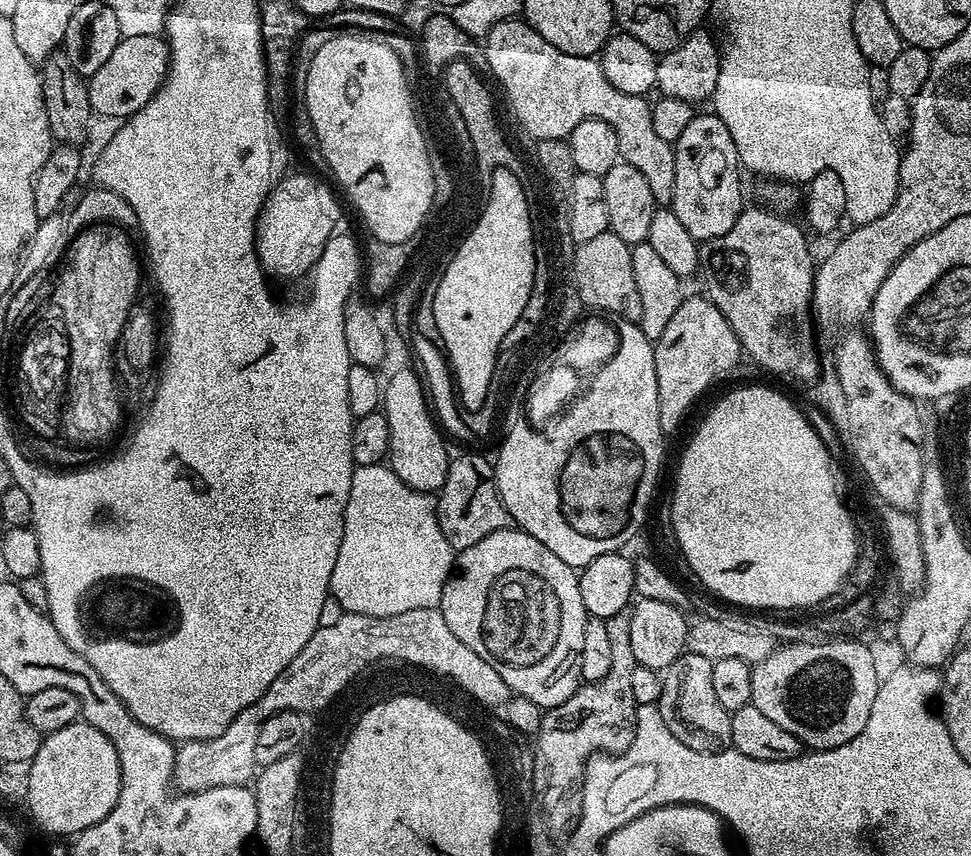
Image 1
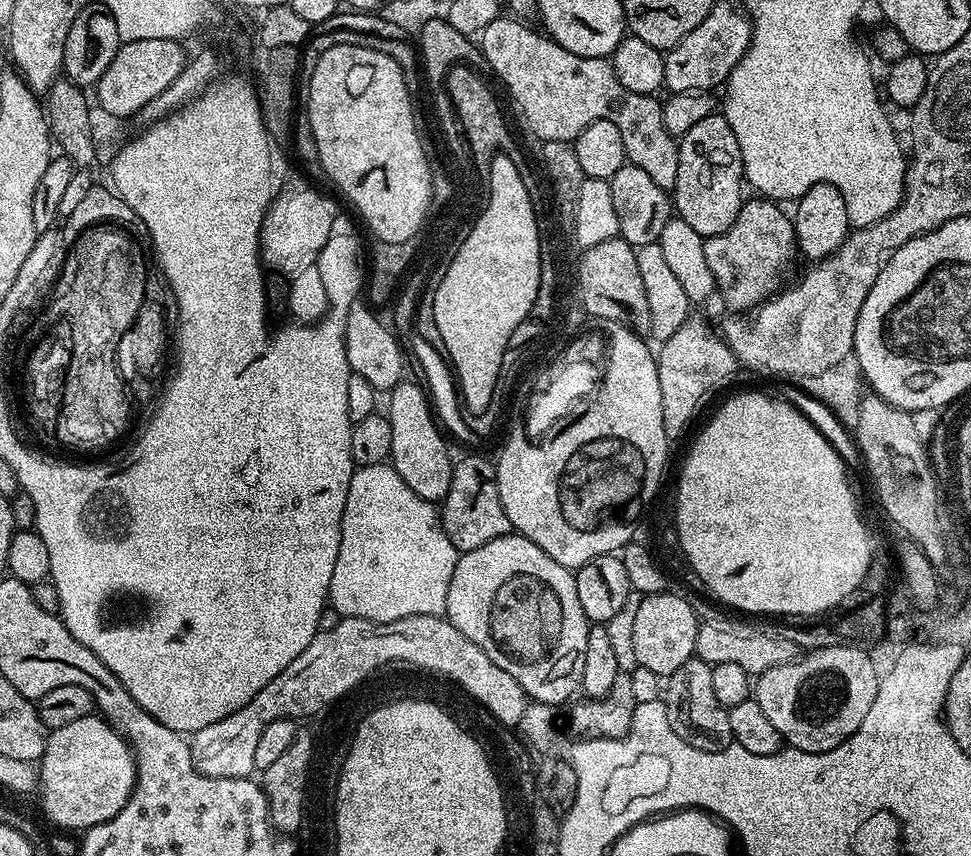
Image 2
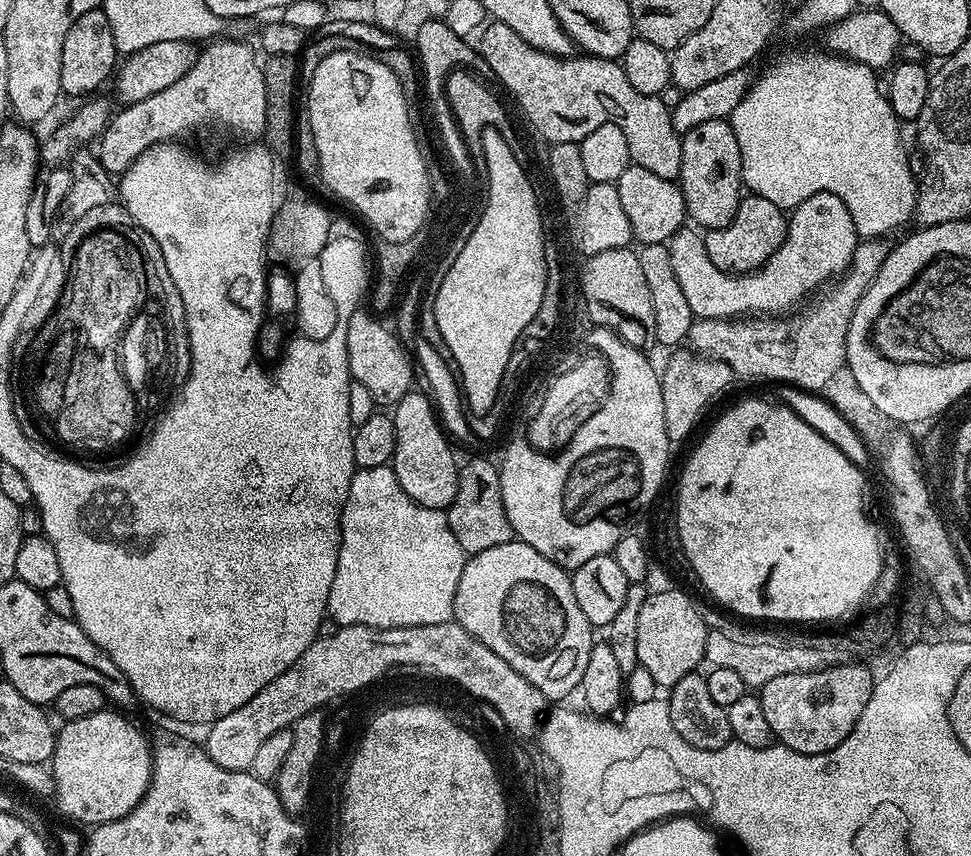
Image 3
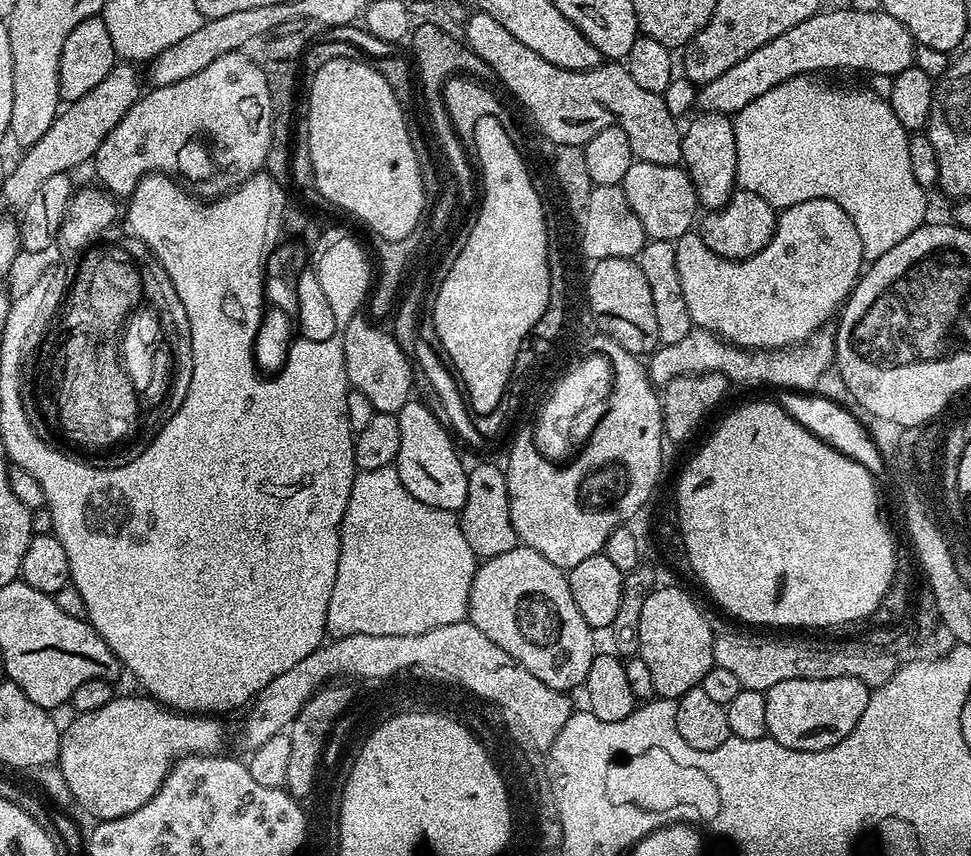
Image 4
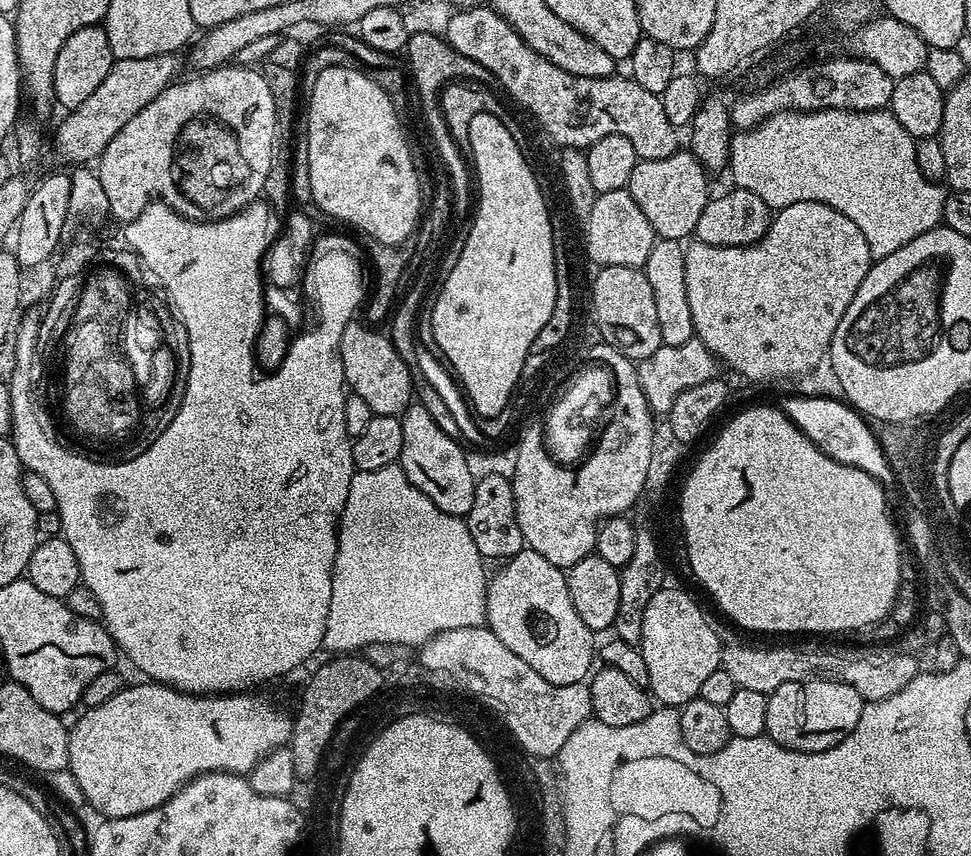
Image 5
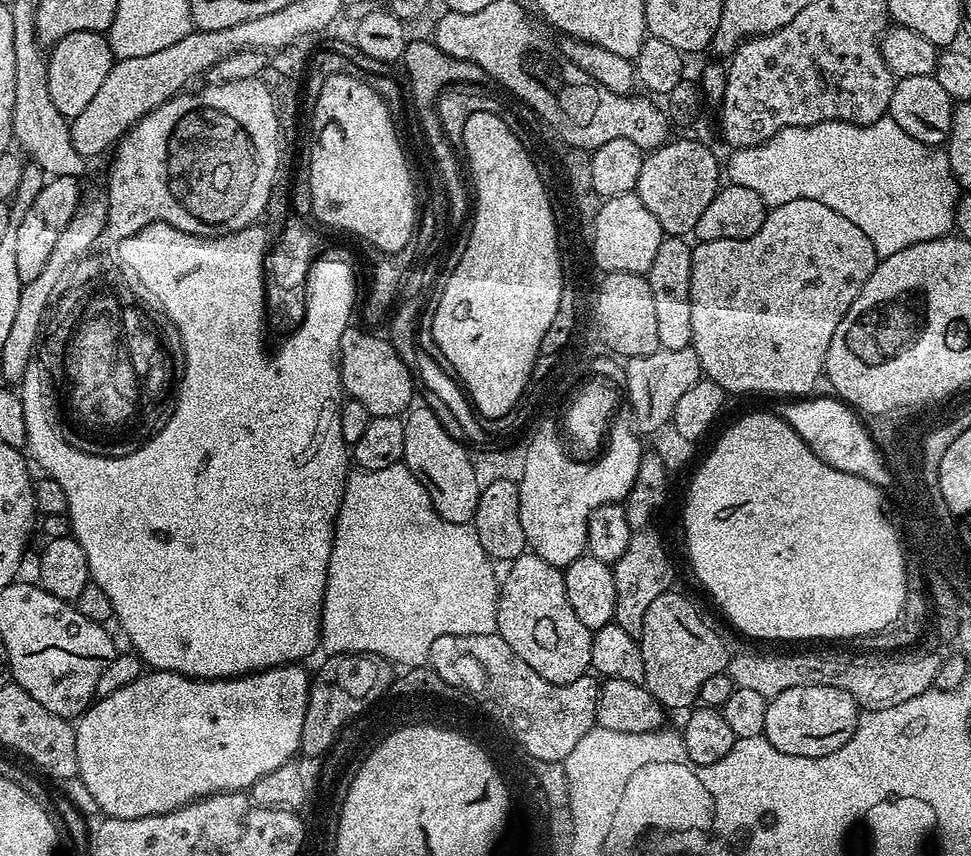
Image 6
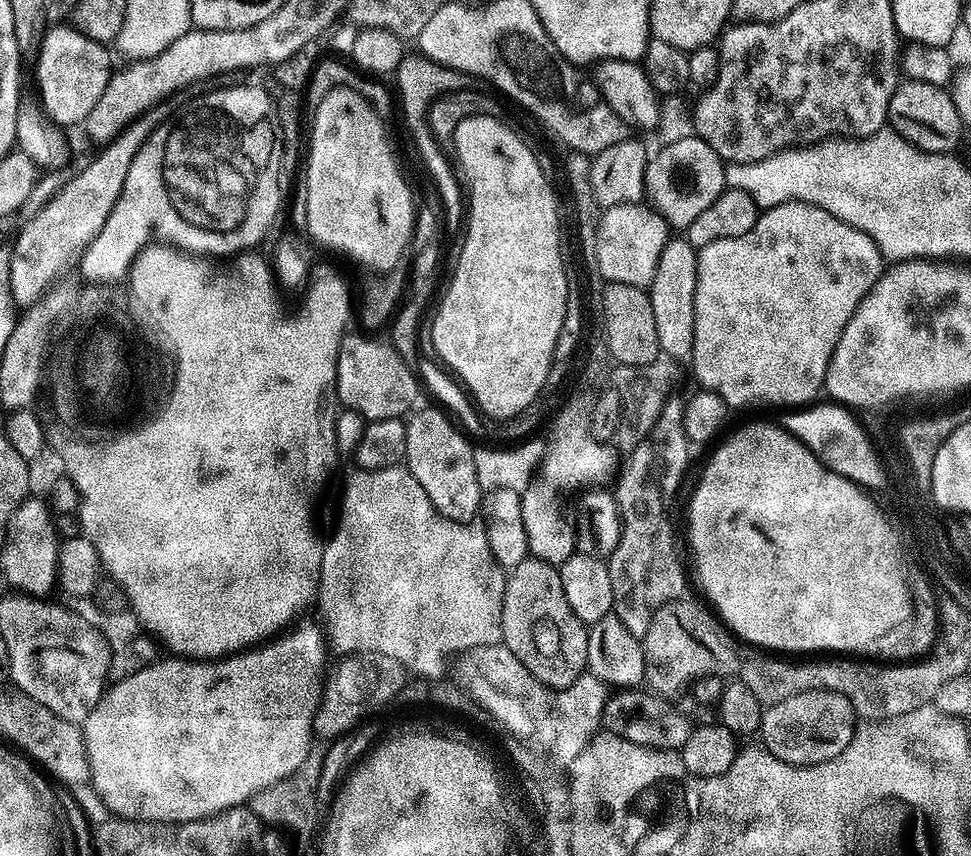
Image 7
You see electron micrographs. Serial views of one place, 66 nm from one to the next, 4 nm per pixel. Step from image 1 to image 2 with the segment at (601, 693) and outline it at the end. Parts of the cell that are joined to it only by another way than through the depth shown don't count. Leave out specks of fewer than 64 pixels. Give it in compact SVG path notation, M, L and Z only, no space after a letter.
M629 594L622 610L614 614L607 622L608 633L610 634L610 643L614 654L618 658L618 678L614 678L614 686L610 694L606 694L601 700L581 699L581 704L573 703L570 708L570 729L594 730L596 736L605 736L620 740L628 733L632 725L632 715L636 709L636 699L634 694L630 694L629 672L633 672L638 667L634 658L634 617L638 615L639 599L635 595Z

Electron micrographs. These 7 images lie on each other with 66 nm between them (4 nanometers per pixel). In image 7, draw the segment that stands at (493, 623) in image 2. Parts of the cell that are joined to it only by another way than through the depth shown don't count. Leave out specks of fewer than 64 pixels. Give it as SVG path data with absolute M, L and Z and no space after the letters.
M529 558L507 573L504 581L504 601L502 602L502 642L512 651L514 658L534 674L548 688L565 688L575 682L579 676L585 675L588 659L586 658L586 642L588 628L570 610L570 602L566 602L566 593L562 590L562 578L559 571L545 560Z

